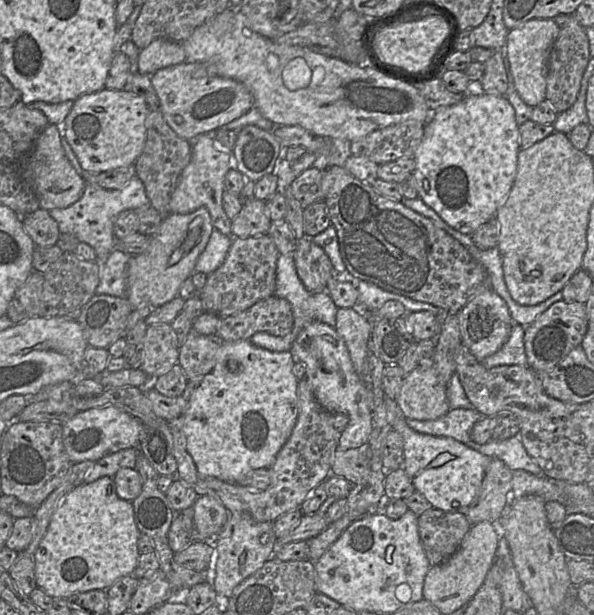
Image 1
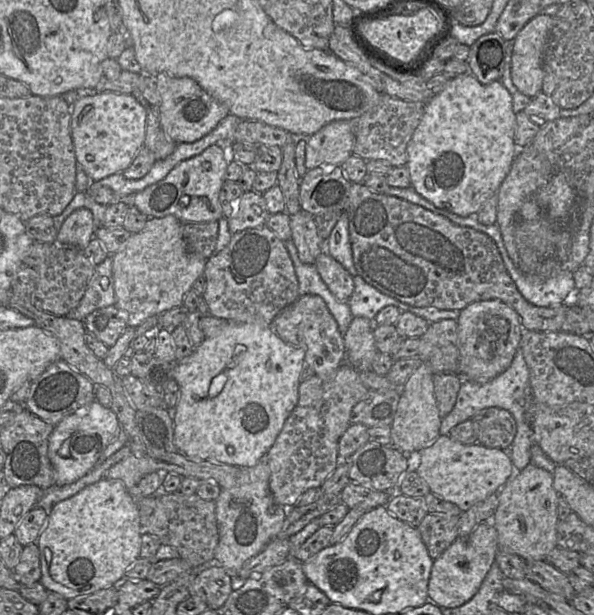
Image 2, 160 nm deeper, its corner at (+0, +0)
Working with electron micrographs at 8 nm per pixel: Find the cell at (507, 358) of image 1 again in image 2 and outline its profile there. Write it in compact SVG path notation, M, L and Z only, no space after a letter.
M518 347L509 367L490 379L479 383L468 379L462 379L455 405L453 409L441 419L440 435L448 435L456 425L471 420L478 412L489 407L499 407L509 411L515 418L517 432L510 446L510 457L514 468L526 467L531 461L531 447L534 443L534 435L530 425L531 404L533 394L530 385L529 370L523 356L522 350Z

